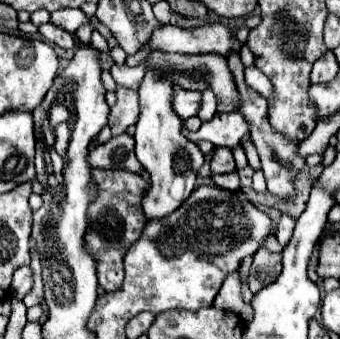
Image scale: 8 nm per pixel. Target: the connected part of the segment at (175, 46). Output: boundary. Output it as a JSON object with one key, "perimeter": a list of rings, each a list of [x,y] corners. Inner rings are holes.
{"perimeter":[[[206,24],[194,30],[184,30],[178,26],[158,26],[152,32],[152,40],[140,52],[128,54],[124,64],[130,68],[142,64],[152,50],[178,52],[178,54],[216,52],[228,56],[230,50],[238,50],[238,48],[240,44],[224,24]]]}

